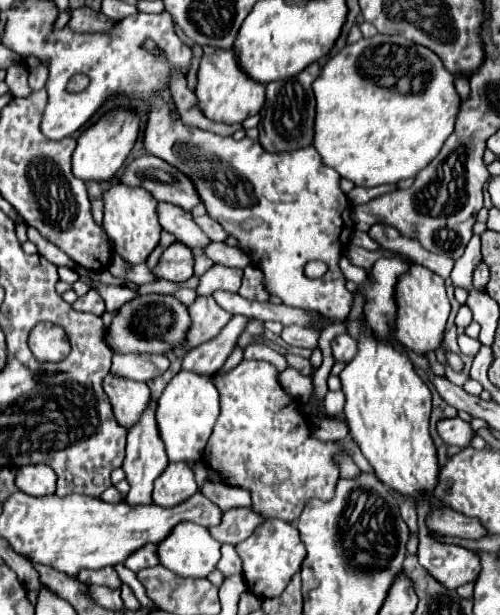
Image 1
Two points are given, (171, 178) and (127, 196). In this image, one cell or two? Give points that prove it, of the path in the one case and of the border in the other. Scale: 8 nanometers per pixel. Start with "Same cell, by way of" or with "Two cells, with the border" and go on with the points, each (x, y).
Two cells, with the border (121, 180), (131, 187), (144, 187), (160, 202)

